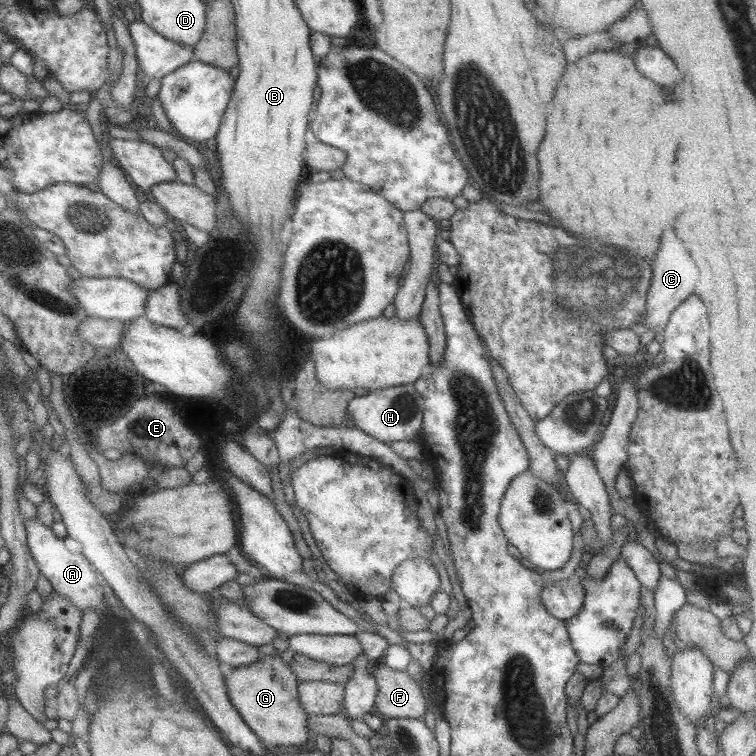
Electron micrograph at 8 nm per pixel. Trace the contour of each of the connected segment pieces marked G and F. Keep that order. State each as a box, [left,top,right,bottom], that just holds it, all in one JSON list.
[[226,655,309,747],[371,660,429,722]]

